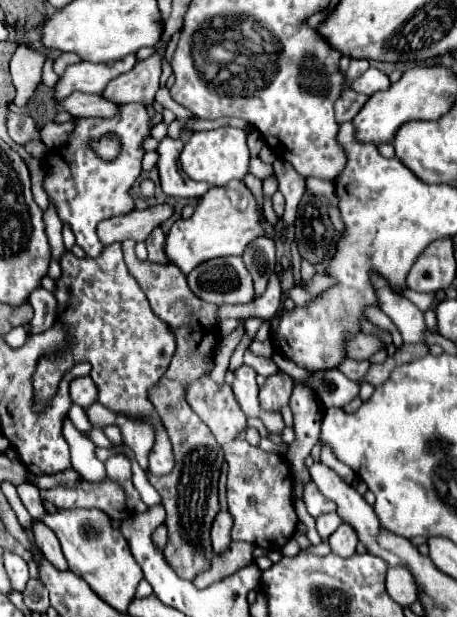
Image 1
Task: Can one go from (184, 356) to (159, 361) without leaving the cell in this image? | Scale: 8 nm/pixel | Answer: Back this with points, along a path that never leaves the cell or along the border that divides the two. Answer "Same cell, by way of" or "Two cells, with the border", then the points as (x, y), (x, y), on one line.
Two cells, with the border (163, 321), (166, 321), (173, 330), (177, 348), (165, 374), (154, 384), (153, 388), (150, 388), (149, 400)

